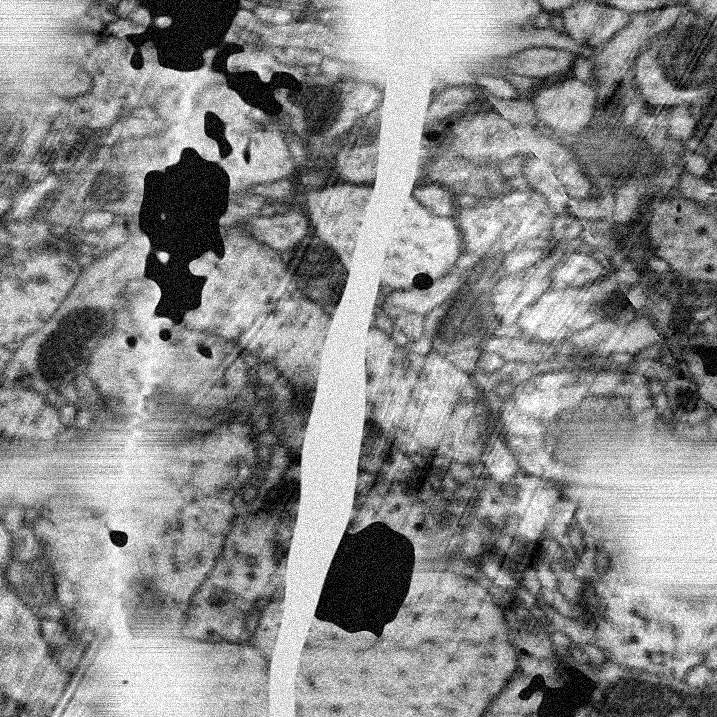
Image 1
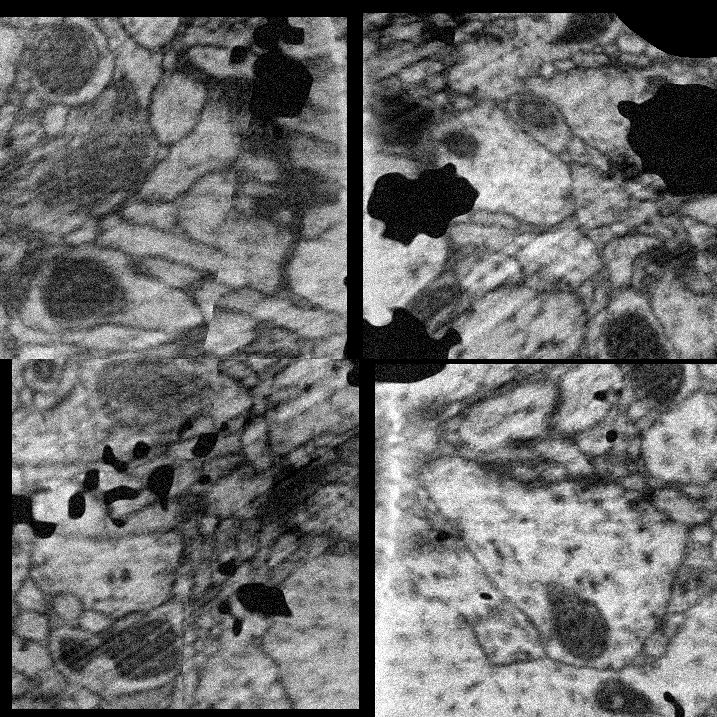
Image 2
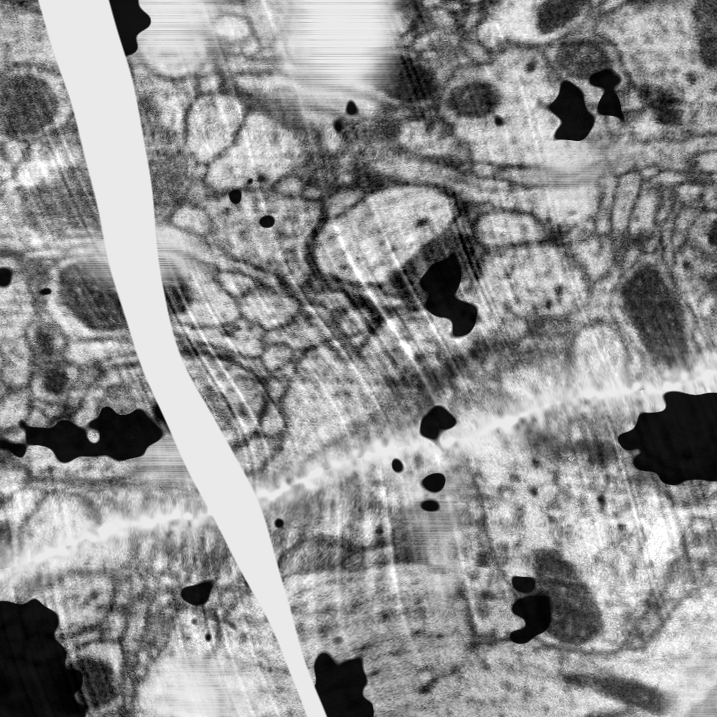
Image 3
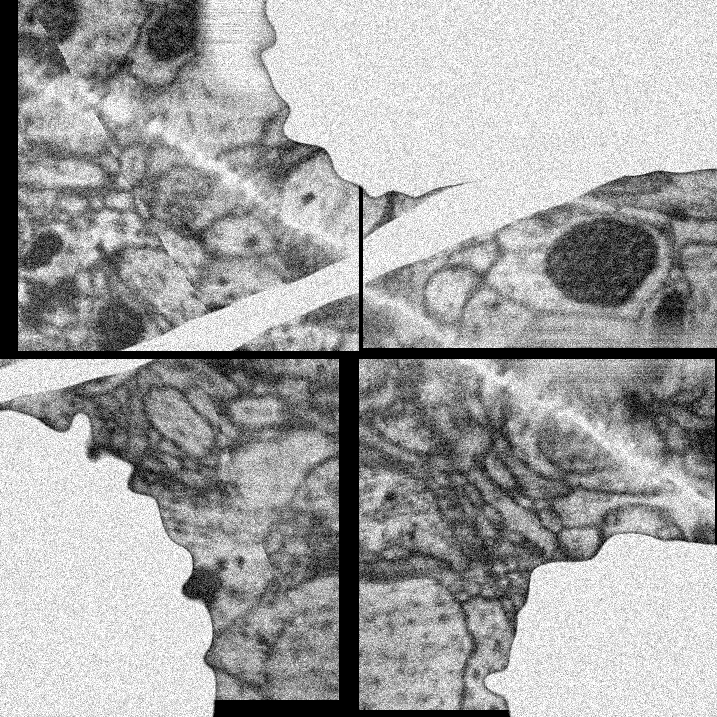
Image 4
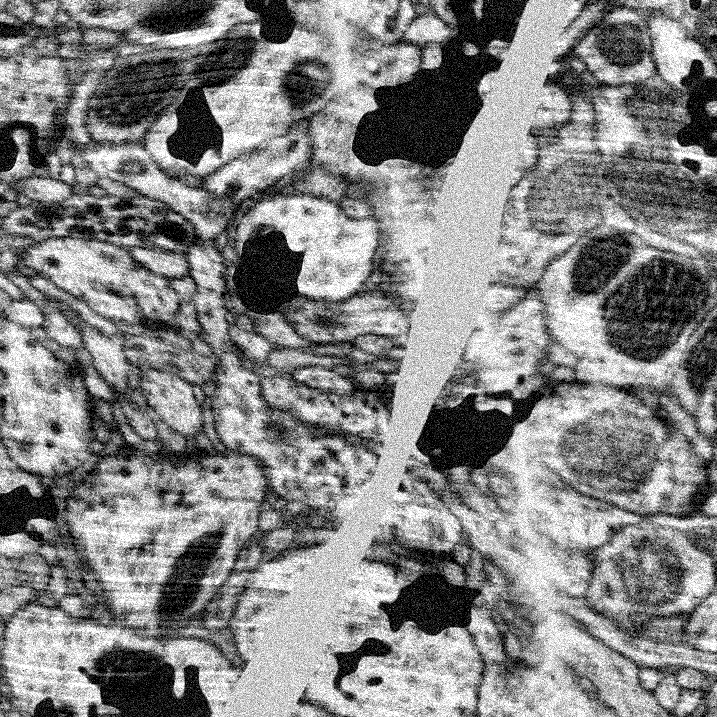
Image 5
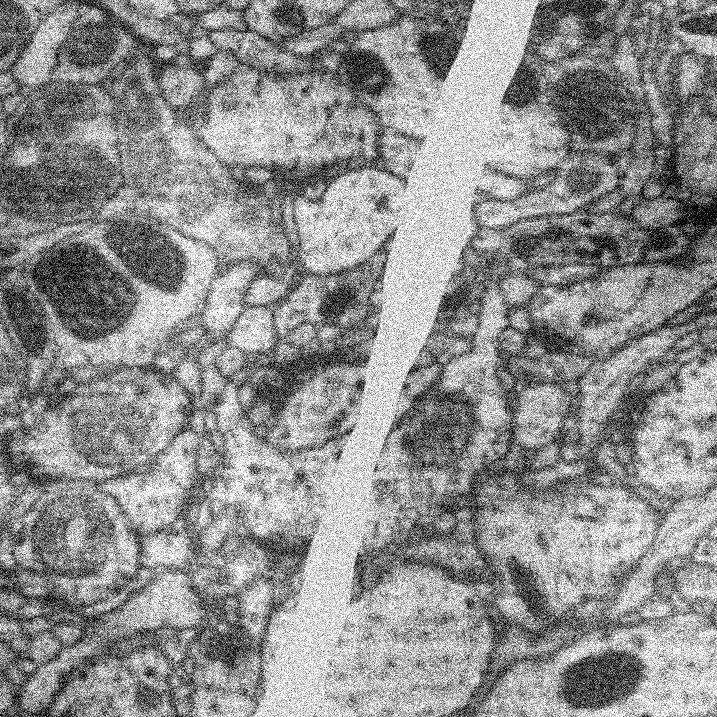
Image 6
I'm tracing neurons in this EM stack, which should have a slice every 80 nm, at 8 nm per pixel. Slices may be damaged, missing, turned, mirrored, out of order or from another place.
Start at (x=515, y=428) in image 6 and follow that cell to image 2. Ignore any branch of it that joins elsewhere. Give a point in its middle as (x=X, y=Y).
(x=588, y=391)

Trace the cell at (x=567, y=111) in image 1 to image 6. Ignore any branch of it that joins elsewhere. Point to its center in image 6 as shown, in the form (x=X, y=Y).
(x=183, y=87)

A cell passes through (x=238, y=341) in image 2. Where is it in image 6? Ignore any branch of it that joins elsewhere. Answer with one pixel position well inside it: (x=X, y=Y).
(x=253, y=332)

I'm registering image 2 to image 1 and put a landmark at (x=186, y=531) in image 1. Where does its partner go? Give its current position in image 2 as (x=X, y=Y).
(x=522, y=560)

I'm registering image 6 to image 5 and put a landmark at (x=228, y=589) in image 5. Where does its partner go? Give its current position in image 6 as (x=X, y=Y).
(x=489, y=611)

